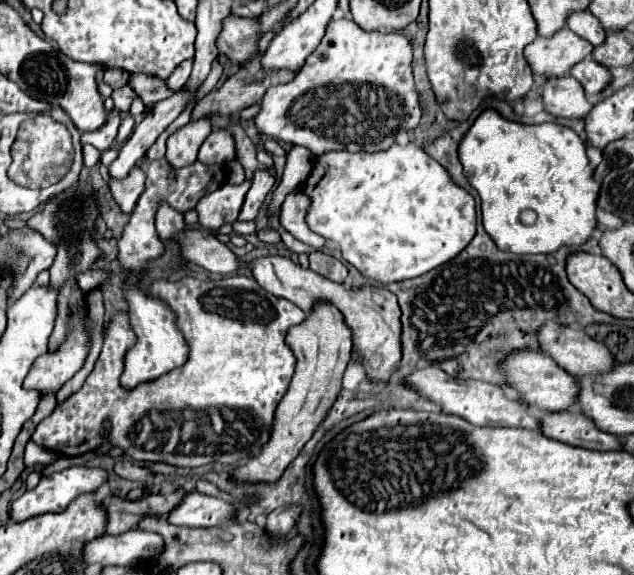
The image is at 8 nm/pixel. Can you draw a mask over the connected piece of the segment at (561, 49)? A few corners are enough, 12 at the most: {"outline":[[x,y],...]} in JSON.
{"outline":[[568,27],[524,49],[536,75],[562,77],[592,53]]}

